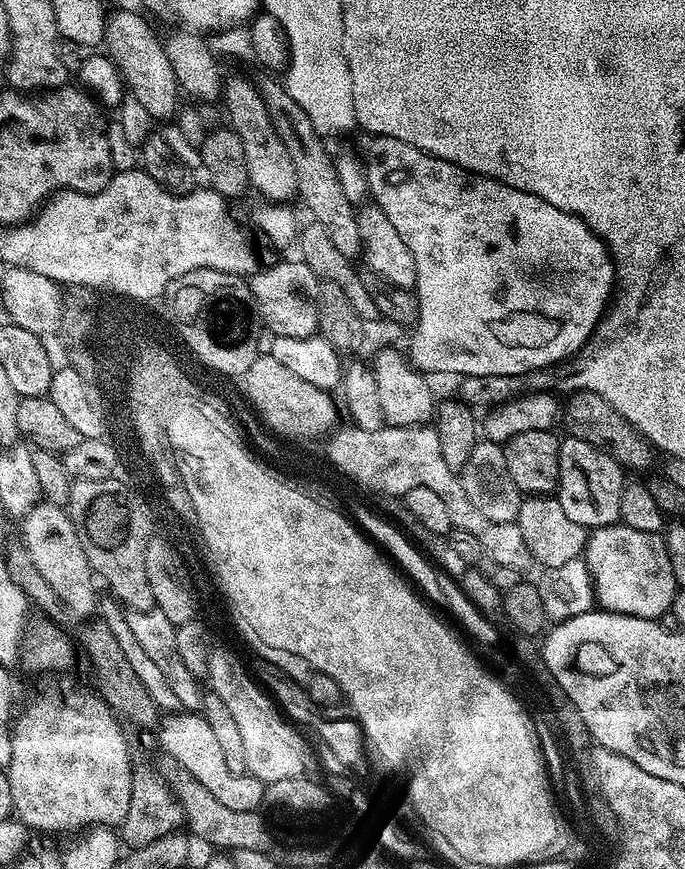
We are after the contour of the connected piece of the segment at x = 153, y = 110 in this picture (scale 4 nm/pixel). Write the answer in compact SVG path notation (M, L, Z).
M116 12L107 17L104 30L107 51L113 63L123 77L127 91L152 115L153 121L171 121L177 115L178 101L176 92L181 91L176 81L174 66L170 66L170 58L164 49L163 39L148 25L144 16L136 12Z

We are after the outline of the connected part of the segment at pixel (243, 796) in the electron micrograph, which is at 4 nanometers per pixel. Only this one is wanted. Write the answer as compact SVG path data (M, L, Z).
M175 710L161 715L155 732L161 750L170 759L176 760L187 775L201 782L202 786L205 786L206 790L209 790L210 794L213 794L214 798L222 803L222 806L227 806L230 810L246 810L248 812L261 807L265 789L263 781L249 772L245 774L232 772L226 766L214 730L210 730L210 726L202 714L197 714L192 710Z

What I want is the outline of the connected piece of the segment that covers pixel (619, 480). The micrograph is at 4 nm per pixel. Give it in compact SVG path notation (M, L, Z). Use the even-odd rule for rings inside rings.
M575 438L569 439L560 450L560 473L556 479L558 487L555 489L555 499L560 501L562 510L574 522L578 522L583 528L601 528L607 524L615 524L620 520L619 507L621 505L622 492L626 483L625 469L620 467L620 463L603 448L595 448L585 440Z

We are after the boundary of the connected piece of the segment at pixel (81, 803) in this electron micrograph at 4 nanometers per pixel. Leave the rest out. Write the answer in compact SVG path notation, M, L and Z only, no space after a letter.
M44 678L40 689L24 704L11 725L12 749L6 761L10 798L15 819L29 830L56 832L71 824L116 826L123 821L130 802L134 771L128 761L128 744L120 733L121 721L112 715L108 703L95 691L87 692L72 680Z

